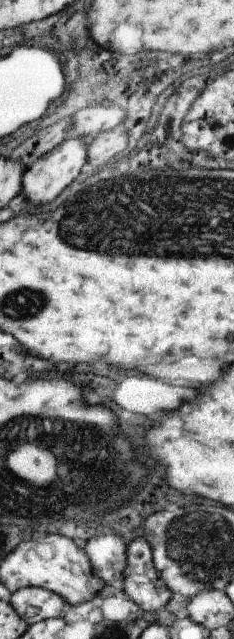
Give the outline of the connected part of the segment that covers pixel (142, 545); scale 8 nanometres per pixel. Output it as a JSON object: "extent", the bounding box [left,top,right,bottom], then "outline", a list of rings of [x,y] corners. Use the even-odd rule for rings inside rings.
{"extent":[119,537,173,611],"outline":[[[145,537],[132,540],[128,545],[126,582],[119,594],[131,598],[143,611],[155,611],[164,609],[173,592],[157,569],[151,544]]]}

